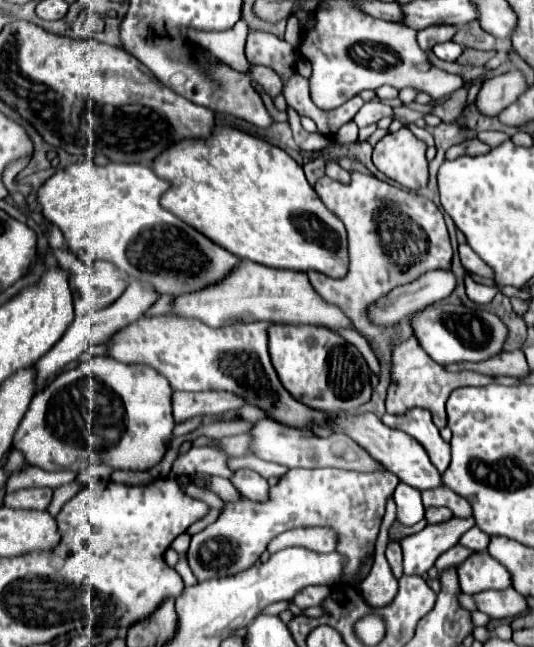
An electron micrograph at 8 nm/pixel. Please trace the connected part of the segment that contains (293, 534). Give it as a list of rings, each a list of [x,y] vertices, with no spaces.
[[[293,528],[279,536],[275,536],[267,550],[271,554],[289,548],[289,546],[303,546],[303,548],[315,548],[317,552],[331,552],[337,546],[337,532],[329,528]]]

